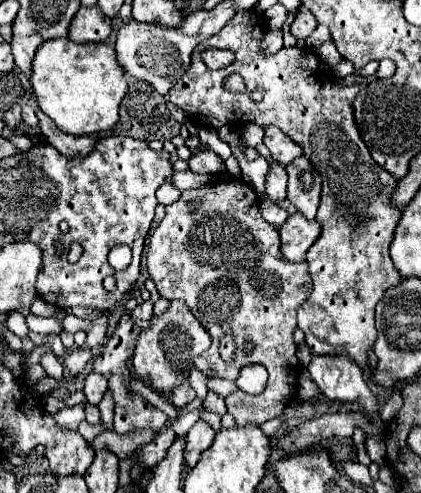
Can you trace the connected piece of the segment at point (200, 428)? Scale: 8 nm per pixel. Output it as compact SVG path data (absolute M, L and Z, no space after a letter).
M198 420L190 432L188 432L188 444L186 444L186 464L194 466L198 460L198 454L202 450L206 450L212 442L214 442L216 432L212 430L212 426L204 420Z

